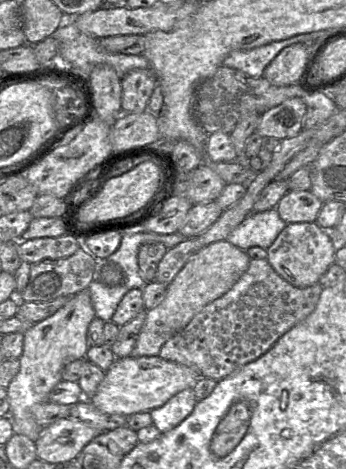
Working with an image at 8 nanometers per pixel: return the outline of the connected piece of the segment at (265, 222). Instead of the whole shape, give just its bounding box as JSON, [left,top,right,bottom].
[226,208,287,250]

